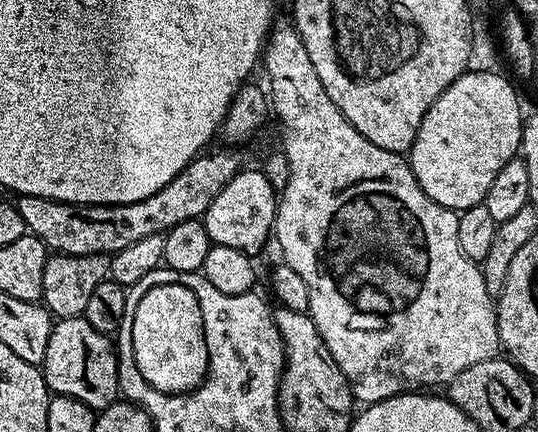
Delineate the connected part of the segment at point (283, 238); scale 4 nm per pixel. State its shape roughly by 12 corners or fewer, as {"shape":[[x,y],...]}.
{"shape":[[261,56],[274,242],[360,404],[500,354],[459,215]]}

